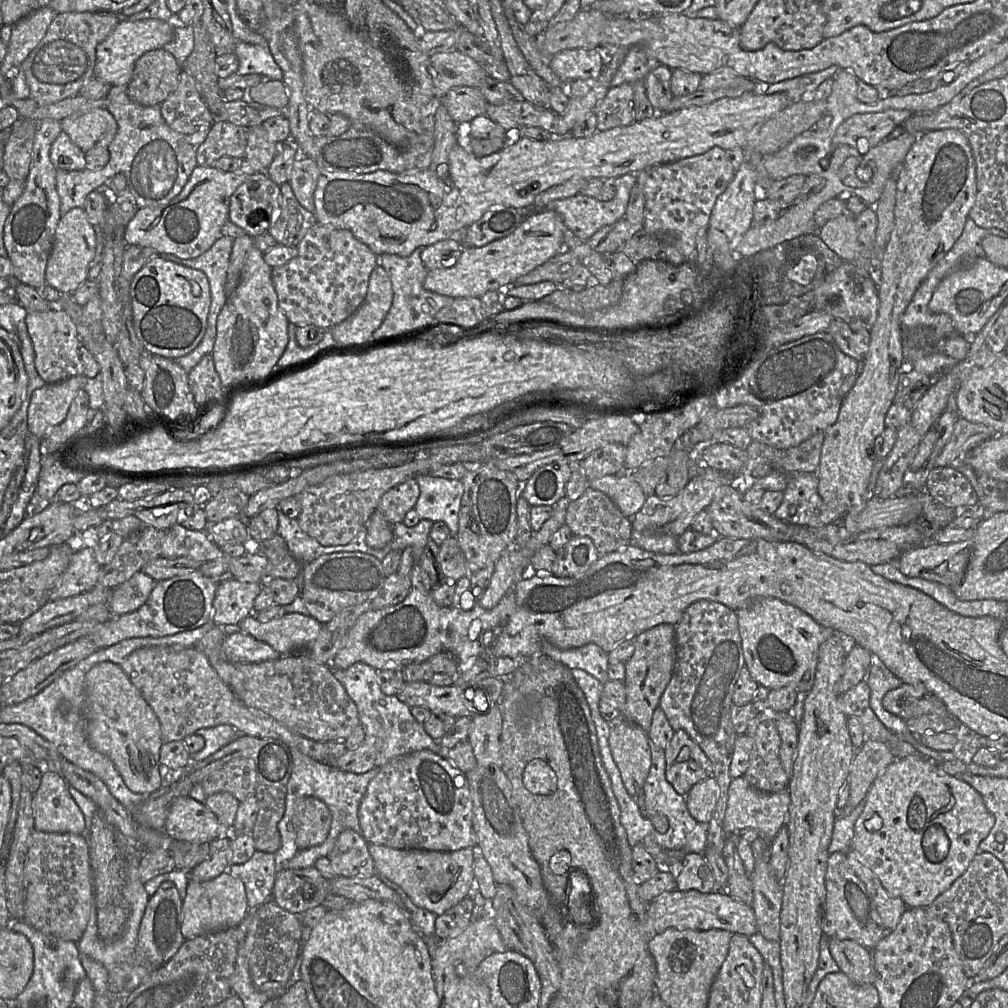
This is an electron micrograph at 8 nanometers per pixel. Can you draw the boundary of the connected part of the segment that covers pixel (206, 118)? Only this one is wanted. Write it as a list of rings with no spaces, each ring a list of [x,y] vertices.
[[[183,69],[178,87],[161,103],[160,109],[166,124],[183,134],[211,128],[216,122],[200,94],[196,80]]]

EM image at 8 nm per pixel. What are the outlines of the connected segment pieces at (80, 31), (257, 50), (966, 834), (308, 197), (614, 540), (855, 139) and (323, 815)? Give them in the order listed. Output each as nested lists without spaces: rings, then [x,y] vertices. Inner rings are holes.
[[[112,12],[57,14],[44,38],[21,64],[30,97],[39,104],[49,105],[79,95],[81,88],[95,77],[97,46],[120,21],[120,15]]]
[[[236,42],[235,51],[240,75],[259,74],[270,80],[283,80],[283,73],[267,45]]]
[[[909,756],[895,759],[886,770],[874,781],[866,796],[866,805],[855,823],[853,849],[857,851],[870,869],[879,878],[882,886],[892,897],[899,897],[908,908],[926,908],[939,895],[948,890],[968,868],[971,861],[978,853],[978,847],[990,833],[995,823],[995,817],[987,809],[981,795],[968,783],[944,772],[937,764],[924,756]]]
[[[299,155],[293,163],[288,181],[299,203],[314,214],[314,193],[318,184],[320,169],[315,160]]]
[[[590,486],[581,497],[568,504],[565,524],[571,529],[574,536],[591,538],[599,555],[620,550],[631,544],[631,519],[623,515],[611,498]]]
[[[887,109],[880,112],[855,114],[846,119],[837,129],[834,146],[848,144],[861,154],[878,145],[913,113],[906,109]]]
[[[312,796],[299,798],[293,815],[298,849],[323,843],[328,836],[331,820],[330,810],[323,801]]]

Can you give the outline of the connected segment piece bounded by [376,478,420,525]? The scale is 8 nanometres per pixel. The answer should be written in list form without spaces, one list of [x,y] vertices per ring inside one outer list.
[[[412,478],[388,490],[377,506],[384,518],[392,525],[403,523],[405,515],[414,509],[420,496],[416,479]]]

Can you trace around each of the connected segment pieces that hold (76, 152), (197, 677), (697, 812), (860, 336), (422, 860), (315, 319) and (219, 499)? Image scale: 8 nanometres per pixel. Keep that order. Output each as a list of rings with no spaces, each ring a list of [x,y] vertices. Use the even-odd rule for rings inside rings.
[[[62,130],[50,149],[50,159],[56,169],[79,171],[87,168],[85,152]]]
[[[194,646],[138,648],[120,666],[159,719],[165,743],[184,740],[201,728],[227,724],[239,734],[278,739],[313,760],[328,765],[346,751],[343,741],[311,740],[290,731],[266,713],[246,706],[222,681],[207,656]]]
[[[714,777],[695,784],[686,797],[687,808],[698,822],[709,823],[719,797],[719,785]]]
[[[834,319],[827,332],[833,337],[839,349],[855,360],[865,360],[870,348],[870,331],[867,329],[852,330],[844,321]]]
[[[369,844],[375,874],[379,874],[400,886],[410,900],[437,916],[468,897],[475,886],[474,860],[480,854],[476,849],[465,848],[453,852],[416,849],[394,849],[378,844]]]
[[[315,223],[297,246],[298,255],[282,266],[272,268],[271,277],[278,296],[278,306],[288,321],[296,326],[315,325],[331,329],[352,315],[363,303],[372,270],[379,257],[351,231]]]
[[[238,488],[222,489],[204,506],[208,522],[218,523],[231,517],[243,516],[249,498]]]

